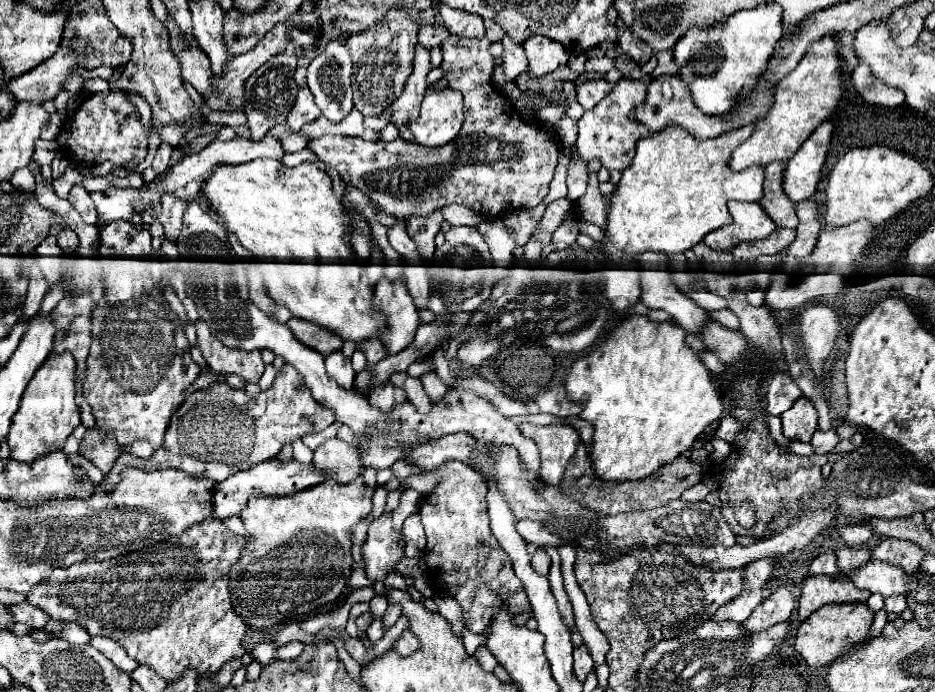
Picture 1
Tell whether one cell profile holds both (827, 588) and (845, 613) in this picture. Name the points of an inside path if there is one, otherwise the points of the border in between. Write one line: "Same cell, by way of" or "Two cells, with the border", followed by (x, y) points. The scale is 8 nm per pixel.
Two cells, with the border (799, 622), (806, 620), (813, 612), (826, 605), (851, 602), (867, 603)

